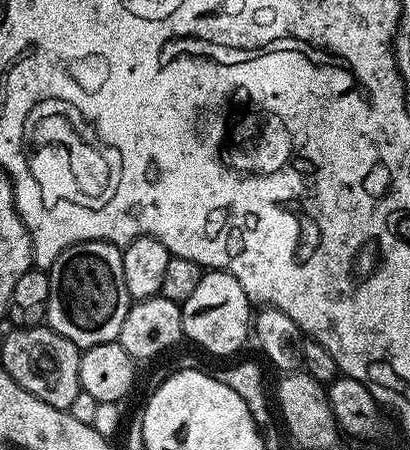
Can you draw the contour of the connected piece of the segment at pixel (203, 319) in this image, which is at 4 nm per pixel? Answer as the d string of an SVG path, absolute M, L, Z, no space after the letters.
M218 270L204 271L201 282L193 294L183 301L183 334L199 348L215 356L231 356L243 343L253 328L253 301L245 294L241 282L233 274Z

